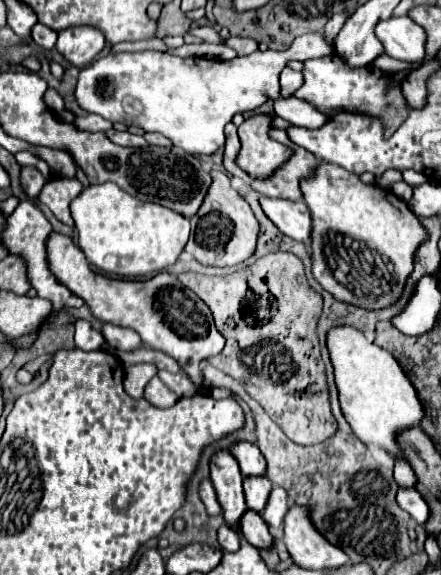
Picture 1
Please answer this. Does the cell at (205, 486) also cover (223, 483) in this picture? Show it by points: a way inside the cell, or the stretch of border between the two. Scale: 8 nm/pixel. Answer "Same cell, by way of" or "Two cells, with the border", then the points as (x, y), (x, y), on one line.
Two cells, with the border (210, 478), (210, 481), (212, 482), (214, 489), (216, 490), (218, 501), (222, 506), (223, 514)

